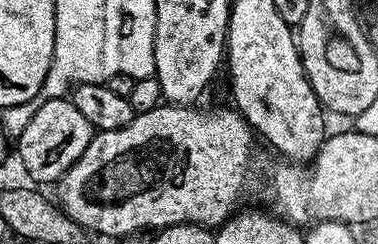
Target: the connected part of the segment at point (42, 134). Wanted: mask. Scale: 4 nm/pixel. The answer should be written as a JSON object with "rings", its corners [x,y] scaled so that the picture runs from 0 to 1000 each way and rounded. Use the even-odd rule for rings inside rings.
{"rings":[[[185,406],[130,414],[95,459],[69,508],[66,537],[45,566],[50,660],[61,672],[63,701],[85,725],[85,746],[122,766],[132,742],[135,754],[153,746],[159,725],[177,713],[183,684],[193,684],[193,668],[225,635],[225,602],[235,602],[243,557],[235,488],[225,488],[225,471],[193,439]]]}

